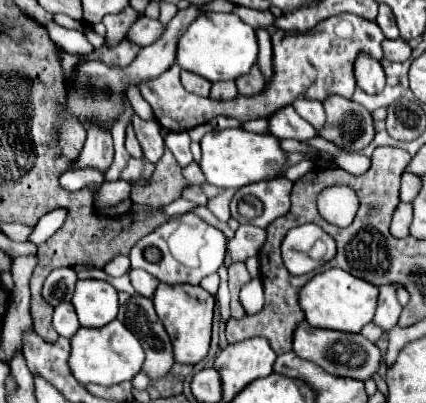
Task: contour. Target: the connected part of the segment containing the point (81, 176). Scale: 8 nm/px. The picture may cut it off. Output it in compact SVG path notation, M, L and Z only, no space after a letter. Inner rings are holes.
M86 168L76 171L67 171L60 177L60 184L66 190L74 192L90 183L101 184L104 181L103 175L96 169Z

